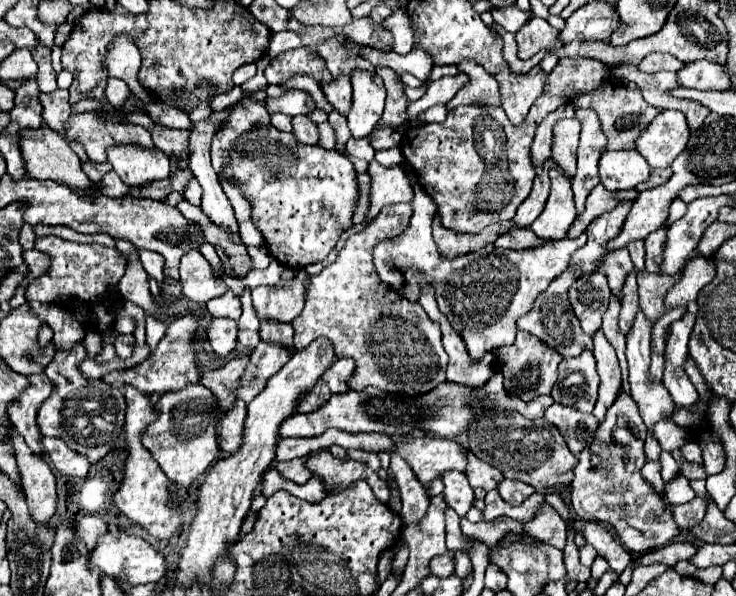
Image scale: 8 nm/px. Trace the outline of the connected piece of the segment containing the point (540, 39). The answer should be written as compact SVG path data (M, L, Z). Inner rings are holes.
M533 16L517 34L517 56L521 60L531 58L533 54L537 54L539 50L545 48L559 48L559 30L553 28L547 20Z

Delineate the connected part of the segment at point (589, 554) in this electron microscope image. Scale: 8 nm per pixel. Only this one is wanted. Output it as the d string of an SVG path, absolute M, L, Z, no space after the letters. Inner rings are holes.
M585 544L585 546L579 548L579 560L581 560L583 566L591 566L595 556L597 556L597 550L591 544Z

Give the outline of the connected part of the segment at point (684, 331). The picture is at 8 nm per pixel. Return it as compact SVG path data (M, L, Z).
M687 312L681 320L671 324L669 336L667 336L667 346L663 352L665 358L673 358L677 364L683 364L687 360L687 340L693 330L693 324L695 324L693 312Z

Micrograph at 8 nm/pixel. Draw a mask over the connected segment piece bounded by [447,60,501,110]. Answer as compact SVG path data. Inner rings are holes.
M465 60L457 66L461 72L467 72L469 82L447 102L447 110L453 110L461 104L479 104L479 106L493 106L501 104L501 92L499 92L499 82L485 72L479 64Z

